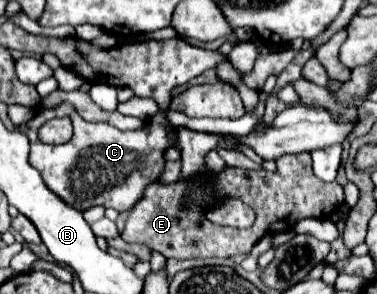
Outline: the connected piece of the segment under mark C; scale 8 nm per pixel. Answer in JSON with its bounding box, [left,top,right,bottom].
[16,103,172,213]

